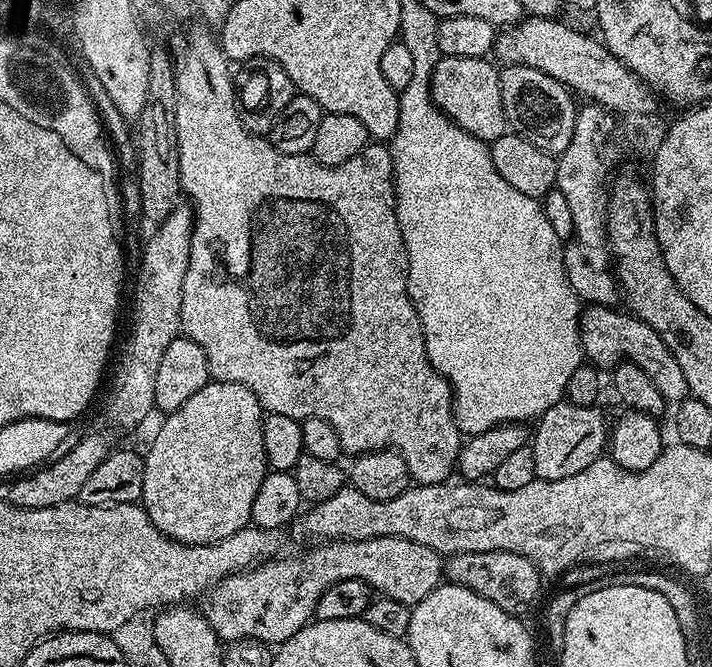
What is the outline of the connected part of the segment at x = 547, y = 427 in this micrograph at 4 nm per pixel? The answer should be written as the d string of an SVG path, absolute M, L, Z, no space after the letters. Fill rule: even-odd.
M561 402L550 406L550 410L539 416L535 425L536 432L534 428L534 435L530 440L537 480L557 480L570 474L578 474L578 470L586 470L590 462L605 455L610 432L606 424L604 428L604 416L598 409L596 406Z

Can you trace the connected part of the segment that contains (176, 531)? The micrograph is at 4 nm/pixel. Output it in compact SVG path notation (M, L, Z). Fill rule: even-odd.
M212 380L206 386L202 386L202 390L198 390L198 394L191 396L187 402L182 402L182 406L178 410L169 412L163 417L164 425L157 430L156 437L153 438L148 452L143 453L144 477L142 478L142 494L140 495L144 513L148 515L150 522L154 522L154 526L158 526L158 530L162 530L162 534L166 534L172 540L177 540L179 544L213 544L222 538L230 538L230 534L234 534L238 530L249 527L254 498L258 494L258 486L262 486L264 477L269 471L262 450L264 417L265 413L260 407L258 398L249 388L221 380Z

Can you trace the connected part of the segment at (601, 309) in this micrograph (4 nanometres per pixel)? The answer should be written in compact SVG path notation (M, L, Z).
M594 304L581 311L580 346L583 355L600 370L615 369L621 362L646 370L650 382L658 386L658 394L662 394L665 402L672 406L679 404L689 395L689 391L686 386L686 374L682 374L682 369L678 367L678 358L674 358L670 346L666 346L661 335L651 326L646 326L646 322L627 311L615 312L616 310L615 307L606 304Z

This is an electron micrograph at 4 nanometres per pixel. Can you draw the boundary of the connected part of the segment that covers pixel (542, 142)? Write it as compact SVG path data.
M510 64L499 69L502 86L502 106L508 119L508 127L517 136L534 142L542 150L559 154L570 146L574 138L574 126L578 111L573 93L562 82L534 70L530 66Z

